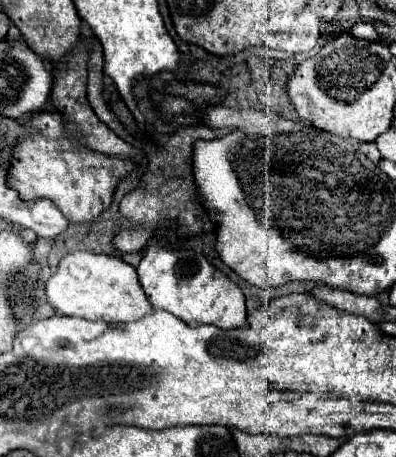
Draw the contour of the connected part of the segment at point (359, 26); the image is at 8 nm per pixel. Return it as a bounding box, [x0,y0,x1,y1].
[350,22,376,42]

